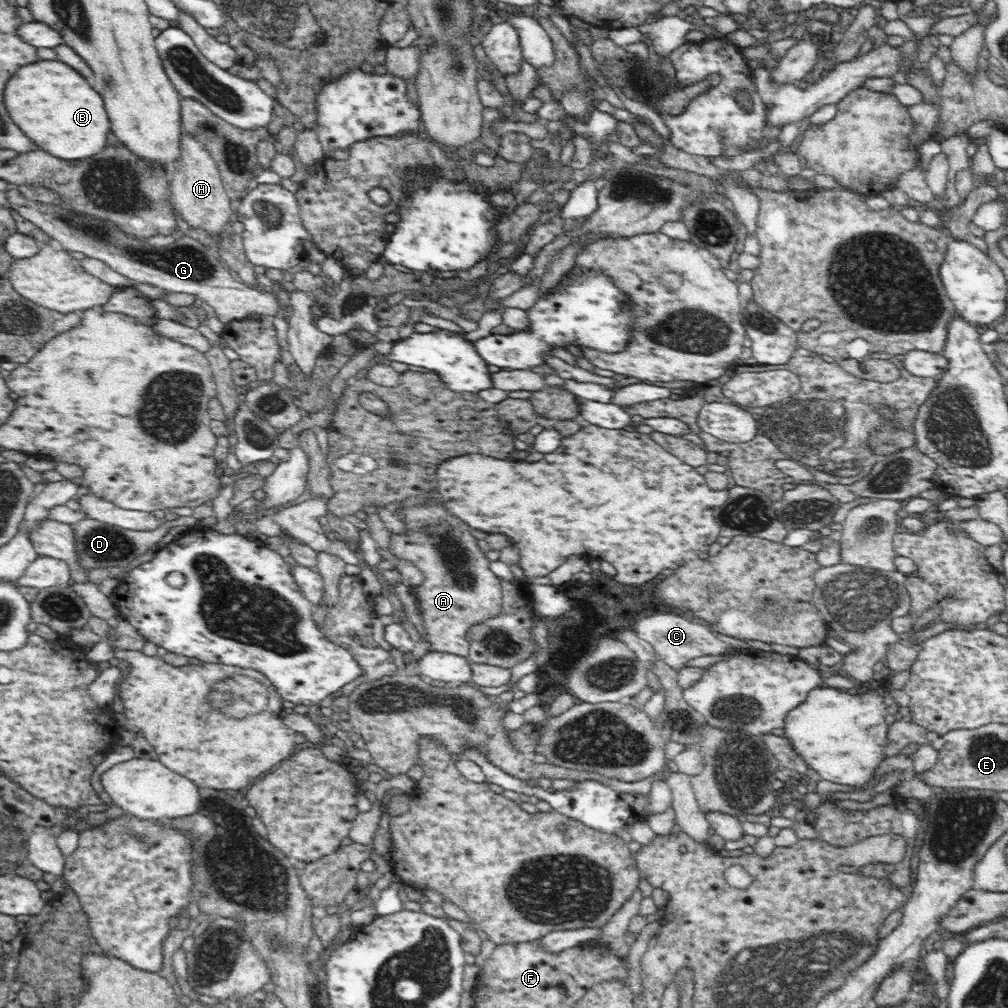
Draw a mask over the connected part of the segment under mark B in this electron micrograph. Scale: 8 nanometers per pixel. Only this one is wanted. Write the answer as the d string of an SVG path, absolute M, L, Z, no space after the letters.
M40 60L18 68L6 82L4 104L14 124L42 150L59 159L73 161L94 156L108 142L110 122L100 94L64 62Z

